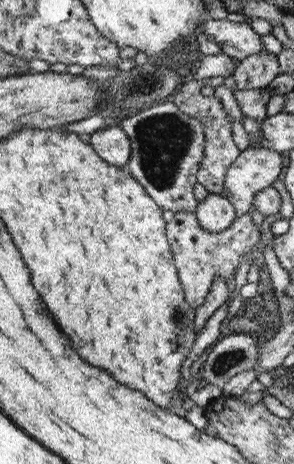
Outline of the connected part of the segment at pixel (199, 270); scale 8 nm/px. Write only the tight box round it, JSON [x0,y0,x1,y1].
[166,211,261,310]

